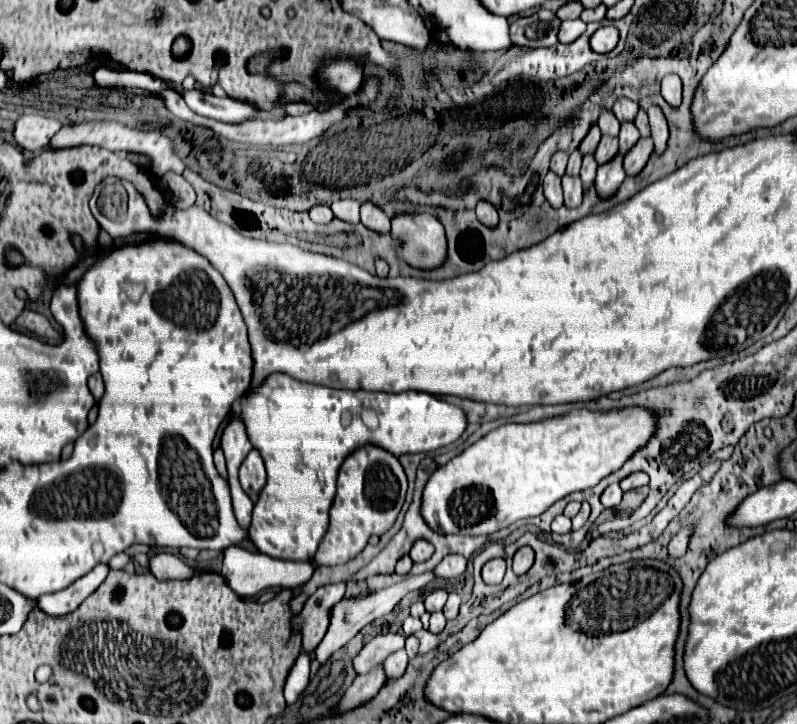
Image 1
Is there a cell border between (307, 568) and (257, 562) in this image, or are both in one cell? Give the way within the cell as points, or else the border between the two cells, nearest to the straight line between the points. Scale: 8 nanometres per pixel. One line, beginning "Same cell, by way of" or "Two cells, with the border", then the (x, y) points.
Same cell, by way of (266, 571)

